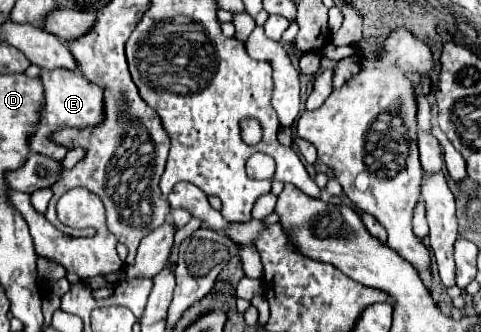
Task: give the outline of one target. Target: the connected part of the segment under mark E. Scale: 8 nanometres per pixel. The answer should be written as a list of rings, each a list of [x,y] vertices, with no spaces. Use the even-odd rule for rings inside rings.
[[[68,69],[42,71],[40,81],[42,81],[42,87],[44,87],[44,105],[42,105],[42,111],[40,111],[40,119],[36,123],[36,131],[34,131],[34,135],[30,135],[28,145],[30,145],[30,151],[42,153],[42,155],[46,155],[54,161],[60,161],[68,151],[64,147],[50,143],[46,137],[54,129],[62,129],[66,125],[70,125],[70,127],[98,125],[98,121],[102,121],[102,89],[96,83],[82,77],[80,73],[68,71]]]

